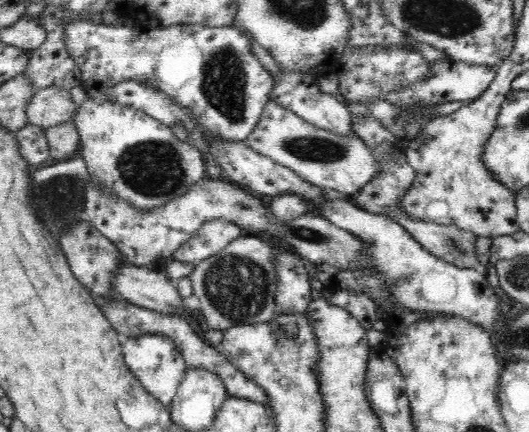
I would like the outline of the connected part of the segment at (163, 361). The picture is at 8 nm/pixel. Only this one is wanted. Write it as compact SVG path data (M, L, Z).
M146 333L123 338L122 354L129 371L141 382L141 385L166 408L172 404L174 395L188 367L181 350L165 334Z

